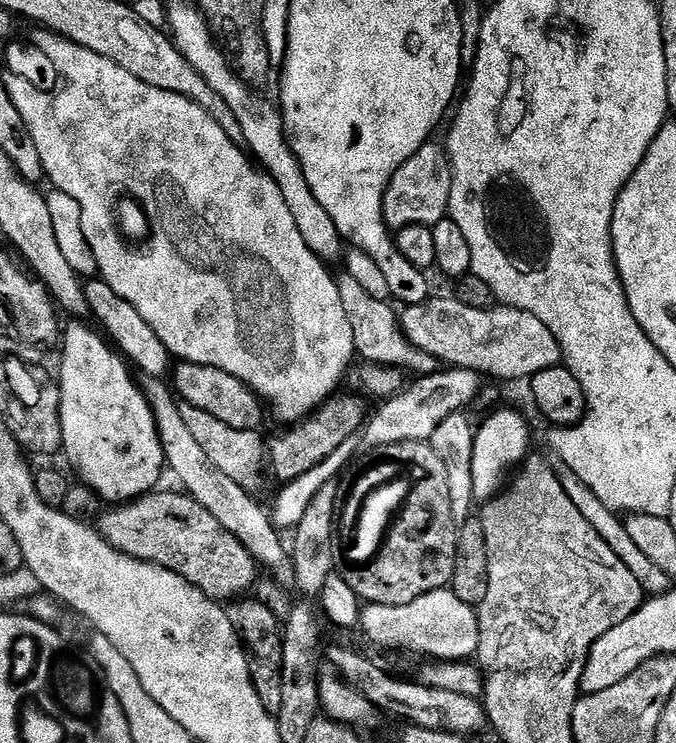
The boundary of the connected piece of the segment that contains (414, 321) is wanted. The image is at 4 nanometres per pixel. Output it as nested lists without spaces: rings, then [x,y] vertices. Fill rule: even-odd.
[[[429,298],[420,304],[409,304],[399,313],[400,326],[404,336],[418,350],[436,357],[437,361],[454,368],[465,368],[479,372],[481,377],[493,376],[496,380],[524,380],[537,376],[542,370],[552,370],[561,363],[560,343],[546,330],[543,322],[538,322],[534,314],[526,310],[495,306],[496,308],[475,308],[460,300],[435,300]]]

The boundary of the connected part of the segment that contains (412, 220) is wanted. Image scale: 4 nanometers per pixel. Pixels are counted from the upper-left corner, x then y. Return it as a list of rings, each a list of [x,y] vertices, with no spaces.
[[[436,142],[423,144],[390,178],[384,192],[384,221],[392,230],[415,224],[436,224],[448,216],[451,185],[452,166],[447,151]]]

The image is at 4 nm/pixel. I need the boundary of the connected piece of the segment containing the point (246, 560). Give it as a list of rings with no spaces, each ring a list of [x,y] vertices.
[[[153,490],[147,496],[121,503],[98,523],[104,541],[122,554],[162,566],[194,585],[217,602],[232,602],[243,597],[256,584],[255,558],[202,506],[183,491]]]

